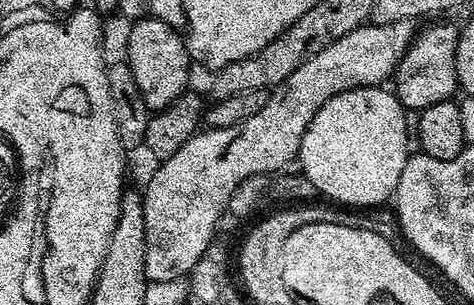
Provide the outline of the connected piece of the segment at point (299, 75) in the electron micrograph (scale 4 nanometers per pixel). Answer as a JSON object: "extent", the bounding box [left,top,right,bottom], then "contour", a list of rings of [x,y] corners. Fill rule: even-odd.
{"extent":[143,20,415,282],"contour":[[[400,20],[399,22],[391,22],[390,24],[374,24],[366,22],[360,28],[351,30],[351,34],[343,34],[343,38],[339,38],[339,42],[331,42],[331,46],[327,46],[327,50],[319,50],[319,54],[315,54],[315,58],[307,58],[307,62],[303,62],[303,66],[299,66],[299,70],[295,70],[295,74],[291,74],[276,88],[269,93],[269,101],[267,106],[263,106],[263,110],[259,110],[259,114],[251,114],[251,118],[247,118],[242,124],[235,126],[227,126],[226,128],[206,127],[199,130],[187,142],[183,142],[183,146],[179,146],[179,150],[175,150],[175,154],[171,154],[166,160],[160,161],[153,172],[153,177],[149,180],[149,185],[143,188],[145,205],[143,206],[143,214],[145,215],[145,229],[147,230],[147,250],[145,251],[145,275],[149,280],[155,282],[167,282],[174,280],[180,276],[188,277],[192,268],[199,262],[199,258],[203,258],[203,254],[207,250],[207,246],[218,235],[217,223],[221,220],[221,215],[226,215],[229,207],[229,199],[231,194],[235,194],[235,190],[239,187],[248,176],[258,176],[259,174],[280,173],[289,163],[298,159],[301,151],[301,143],[303,142],[303,134],[307,134],[307,126],[315,118],[315,114],[319,114],[319,110],[331,98],[335,98],[341,92],[346,92],[352,88],[375,88],[386,83],[385,79],[392,77],[396,73],[399,62],[403,58],[403,54],[413,43],[415,39],[415,24],[412,20]]]}

